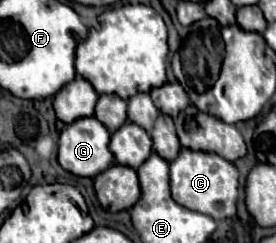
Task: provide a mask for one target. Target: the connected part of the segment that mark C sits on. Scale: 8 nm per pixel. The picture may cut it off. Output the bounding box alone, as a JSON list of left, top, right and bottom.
[171,149,239,221]

